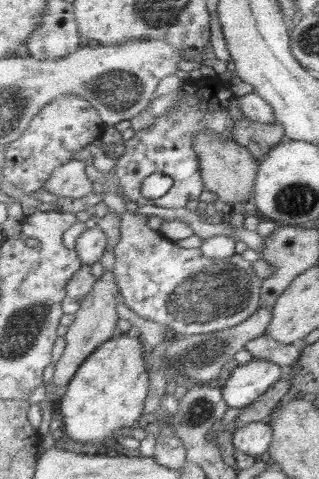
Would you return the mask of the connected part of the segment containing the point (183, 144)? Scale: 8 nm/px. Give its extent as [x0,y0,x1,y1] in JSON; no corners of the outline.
[100,76,236,209]

